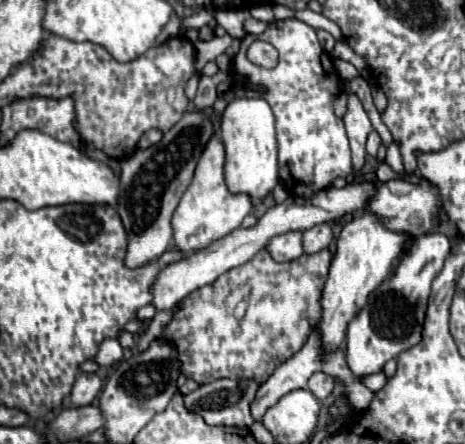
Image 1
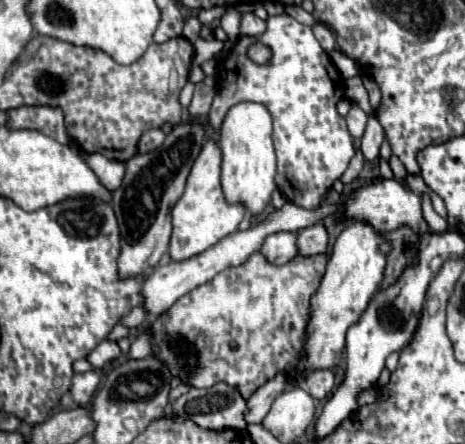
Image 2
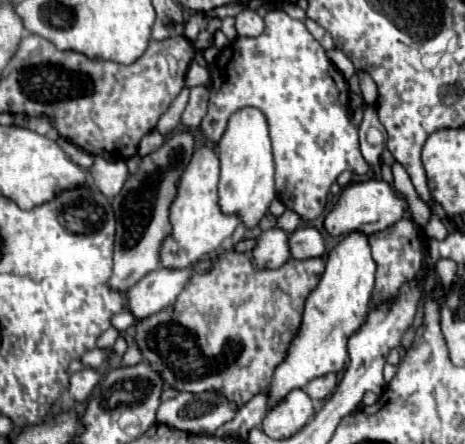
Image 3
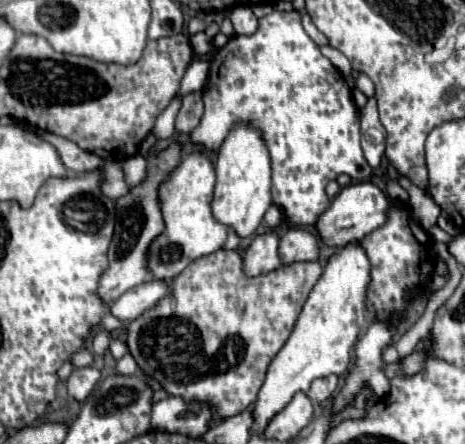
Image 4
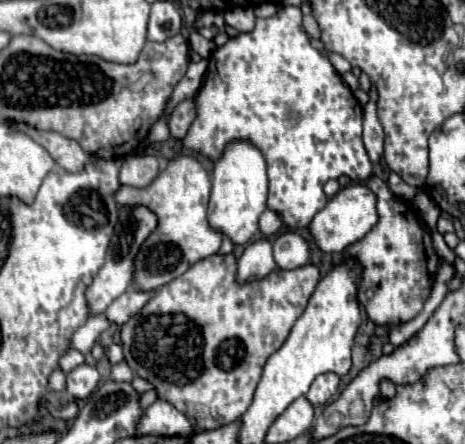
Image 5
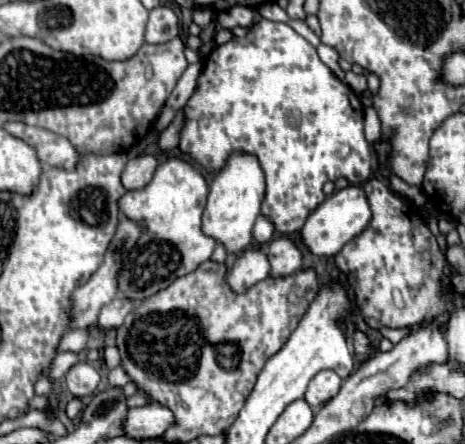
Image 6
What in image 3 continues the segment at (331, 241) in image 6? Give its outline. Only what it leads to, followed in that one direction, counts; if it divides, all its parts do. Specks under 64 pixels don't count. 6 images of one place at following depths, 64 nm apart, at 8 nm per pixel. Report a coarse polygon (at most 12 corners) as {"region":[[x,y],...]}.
{"region":[[384,180],[350,184],[326,214],[330,236],[370,236],[410,218]]}

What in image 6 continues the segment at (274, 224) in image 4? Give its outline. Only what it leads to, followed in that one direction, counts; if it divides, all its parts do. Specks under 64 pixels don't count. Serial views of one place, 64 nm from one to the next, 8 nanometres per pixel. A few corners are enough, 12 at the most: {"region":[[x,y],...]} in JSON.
{"region":[[260,216],[252,230],[254,244],[266,246],[272,238],[274,226]]}

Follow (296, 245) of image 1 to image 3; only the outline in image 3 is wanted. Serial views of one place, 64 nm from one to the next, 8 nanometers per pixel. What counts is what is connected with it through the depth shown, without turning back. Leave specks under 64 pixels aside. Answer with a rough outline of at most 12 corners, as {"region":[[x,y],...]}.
{"region":[[262,232],[252,248],[256,270],[280,268],[288,258],[288,234]]}

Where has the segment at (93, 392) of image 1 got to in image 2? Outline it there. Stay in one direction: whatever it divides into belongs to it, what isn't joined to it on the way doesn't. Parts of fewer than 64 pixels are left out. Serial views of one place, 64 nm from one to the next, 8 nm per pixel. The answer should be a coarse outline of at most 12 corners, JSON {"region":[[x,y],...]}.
{"region":[[94,370],[74,374],[72,394],[80,406],[88,404],[100,384]]}

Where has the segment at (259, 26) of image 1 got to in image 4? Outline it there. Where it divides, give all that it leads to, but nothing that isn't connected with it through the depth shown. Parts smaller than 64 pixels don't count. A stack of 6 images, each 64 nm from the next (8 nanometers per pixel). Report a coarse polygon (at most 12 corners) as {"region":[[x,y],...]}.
{"region":[[234,8],[228,18],[236,34],[252,34],[258,18],[250,8]]}

